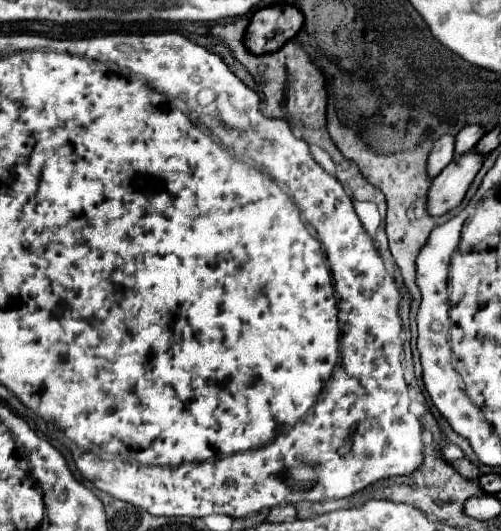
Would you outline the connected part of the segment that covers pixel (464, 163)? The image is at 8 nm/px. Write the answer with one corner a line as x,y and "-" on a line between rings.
475,151
457,155
453,163
447,169
443,169
439,177
433,179
433,185
429,189
427,213
439,217
455,209
463,201
481,165
483,165
483,157
477,155

